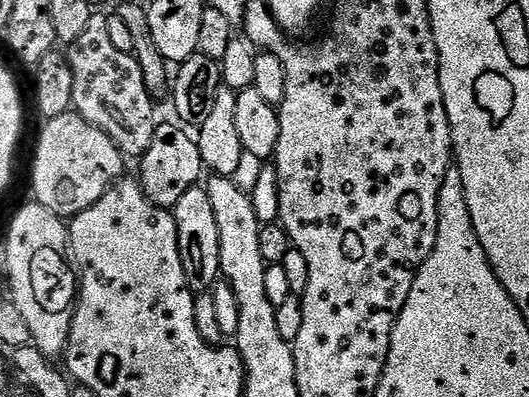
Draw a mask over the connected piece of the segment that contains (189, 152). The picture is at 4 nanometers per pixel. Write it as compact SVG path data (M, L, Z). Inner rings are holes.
M157 124L154 135L150 139L150 147L143 157L139 158L140 174L138 180L149 201L159 209L175 210L178 199L186 195L186 191L197 188L200 173L205 172L204 160L196 146L195 136L183 124Z

